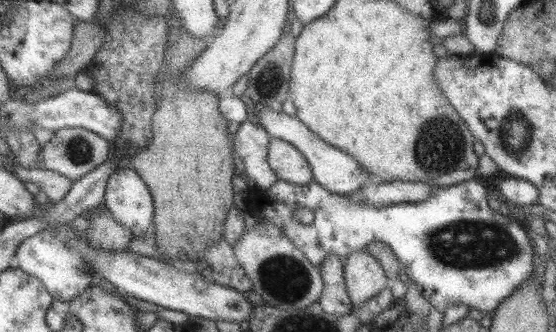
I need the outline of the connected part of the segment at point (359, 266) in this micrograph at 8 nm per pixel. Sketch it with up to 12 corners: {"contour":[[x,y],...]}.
{"contour":[[366,251],[345,257],[343,277],[354,308],[390,283]]}

